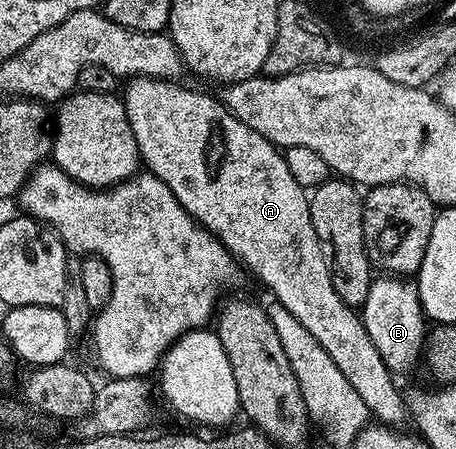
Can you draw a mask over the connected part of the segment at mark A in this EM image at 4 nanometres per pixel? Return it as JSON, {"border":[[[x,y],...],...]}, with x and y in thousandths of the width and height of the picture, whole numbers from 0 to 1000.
{"border":[[[287,171],[281,174],[283,189],[270,198],[270,223],[274,227],[274,245],[279,247],[279,274],[287,274],[287,294],[296,301],[296,318],[305,327],[305,345],[309,347],[309,367],[325,383],[336,385],[349,399],[357,399],[357,408],[366,408],[366,416],[375,416],[375,425],[384,434],[384,443],[393,443],[393,452],[412,470],[428,490],[443,501],[456,519],[465,519],[476,535],[487,537],[498,548],[504,563],[520,575],[531,592],[539,595],[599,653],[599,666],[616,682],[629,686],[647,710],[656,710],[671,728],[682,746],[691,748],[693,759],[724,791],[735,817],[743,817],[743,826],[752,826],[752,844],[761,844],[761,853],[770,853],[770,862],[779,862],[779,871],[787,875],[787,889],[796,889],[796,898],[805,898],[811,922],[840,949],[879,951],[886,938],[893,938],[893,913],[888,909],[888,889],[882,869],[871,869],[864,833],[855,831],[849,808],[840,808],[840,791],[831,791],[831,782],[822,780],[811,748],[805,746],[803,728],[794,719],[789,704],[772,682],[761,682],[743,666],[741,650],[726,630],[721,581],[708,568],[706,546],[700,541],[697,526],[691,523],[691,510],[682,497],[678,439],[673,425],[640,396],[638,381],[632,379],[627,354],[618,334],[579,310],[577,301],[568,301],[564,292],[553,292],[550,283],[542,283],[542,274],[526,269],[511,249],[493,236],[474,214],[467,216],[458,207],[439,207],[432,198],[412,198],[406,189],[388,189],[386,178],[353,180],[346,171]]]}

